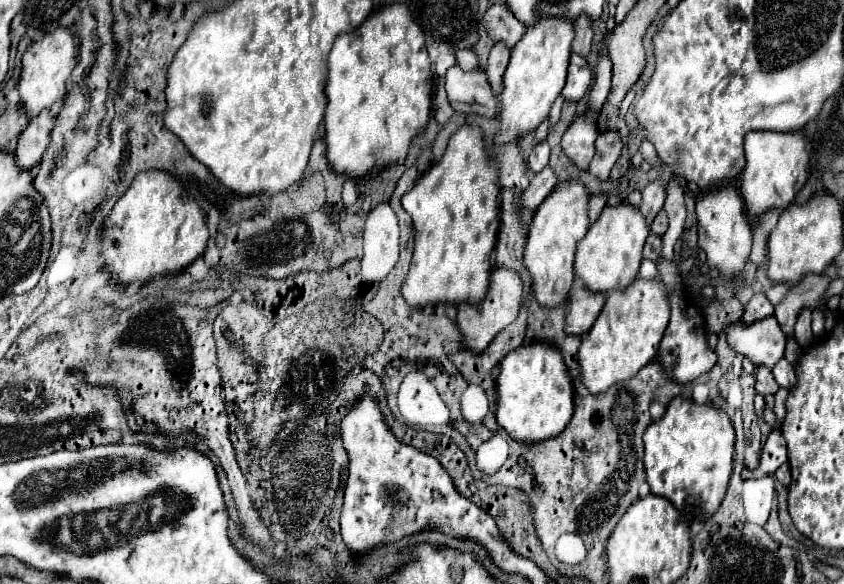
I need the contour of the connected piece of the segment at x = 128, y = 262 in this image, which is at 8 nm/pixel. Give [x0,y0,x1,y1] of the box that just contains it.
[104,170,208,284]

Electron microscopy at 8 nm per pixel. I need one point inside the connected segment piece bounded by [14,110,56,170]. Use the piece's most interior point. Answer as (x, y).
(33, 142)

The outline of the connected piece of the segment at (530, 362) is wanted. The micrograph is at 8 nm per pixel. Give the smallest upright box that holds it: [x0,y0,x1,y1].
[496,342,574,442]

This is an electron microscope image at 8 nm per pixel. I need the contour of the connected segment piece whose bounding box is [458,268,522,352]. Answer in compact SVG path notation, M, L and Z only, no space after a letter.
M496 268L492 272L492 284L488 290L488 296L480 304L458 304L458 328L464 336L466 348L472 352L482 352L498 332L502 332L508 324L512 324L518 316L522 302L522 280L520 276L510 268Z

